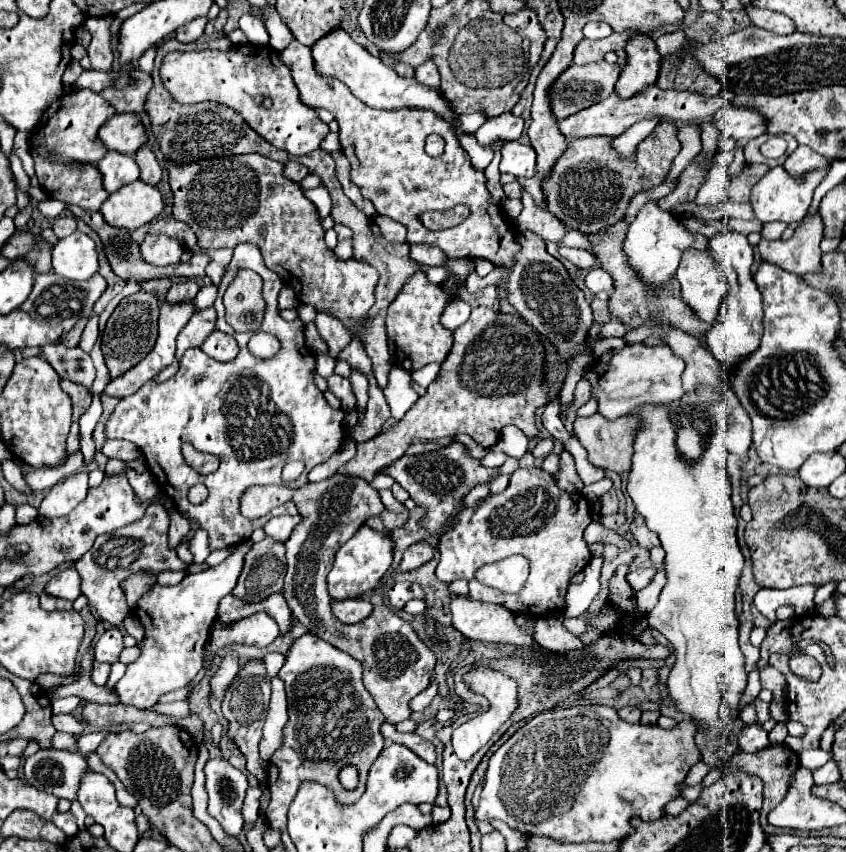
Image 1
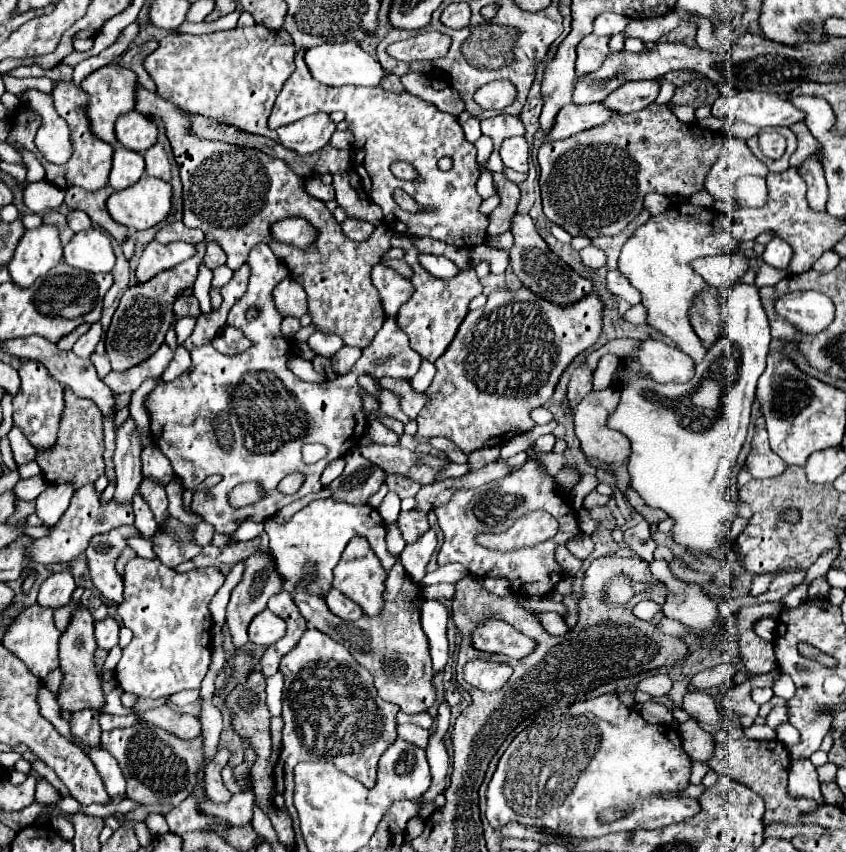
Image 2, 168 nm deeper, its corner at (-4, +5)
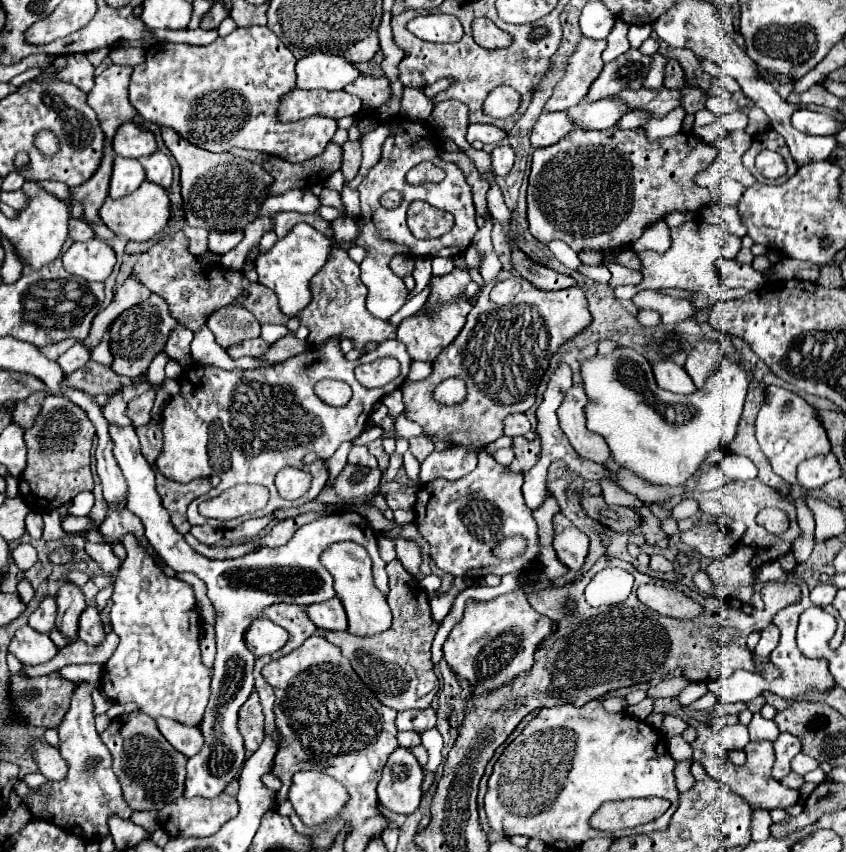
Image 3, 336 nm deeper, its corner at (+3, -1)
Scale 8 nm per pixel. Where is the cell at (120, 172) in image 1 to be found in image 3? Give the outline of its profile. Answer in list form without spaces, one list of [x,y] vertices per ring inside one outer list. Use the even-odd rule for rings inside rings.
[[[116,156],[110,180],[110,198],[122,198],[126,194],[132,194],[144,180],[146,180],[144,168],[140,166],[138,160]]]

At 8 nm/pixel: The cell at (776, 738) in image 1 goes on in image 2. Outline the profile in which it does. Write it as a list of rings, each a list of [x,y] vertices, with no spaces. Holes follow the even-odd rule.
[[[785,706],[773,708],[771,714],[767,716],[767,726],[771,726],[775,730],[775,726],[783,726],[783,722],[787,722],[787,708]]]

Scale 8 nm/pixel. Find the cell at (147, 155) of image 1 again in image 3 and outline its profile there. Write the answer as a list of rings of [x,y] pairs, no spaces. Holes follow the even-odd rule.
[[[154,152],[152,156],[140,158],[140,164],[146,170],[146,180],[148,182],[160,184],[166,190],[170,188],[170,184],[172,184],[172,164],[170,164],[170,158],[166,154]]]

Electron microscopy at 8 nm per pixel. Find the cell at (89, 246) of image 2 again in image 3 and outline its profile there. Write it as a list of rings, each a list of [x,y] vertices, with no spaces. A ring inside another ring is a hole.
[[[92,238],[88,242],[74,242],[62,254],[62,262],[66,272],[74,276],[104,282],[114,270],[116,254],[104,240]]]

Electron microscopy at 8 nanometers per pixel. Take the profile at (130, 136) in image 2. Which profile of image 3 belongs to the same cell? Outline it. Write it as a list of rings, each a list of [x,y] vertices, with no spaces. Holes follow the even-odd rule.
[[[126,122],[114,136],[114,152],[124,158],[150,156],[152,152],[156,152],[154,134],[146,128],[136,126],[134,122]]]

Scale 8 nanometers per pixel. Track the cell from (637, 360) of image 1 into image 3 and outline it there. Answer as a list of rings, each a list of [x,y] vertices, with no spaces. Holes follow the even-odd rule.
[[[656,362],[652,364],[654,368],[654,376],[656,376],[656,384],[662,390],[674,392],[674,394],[692,394],[694,382],[690,380],[690,376],[686,374],[686,370],[674,362]]]

